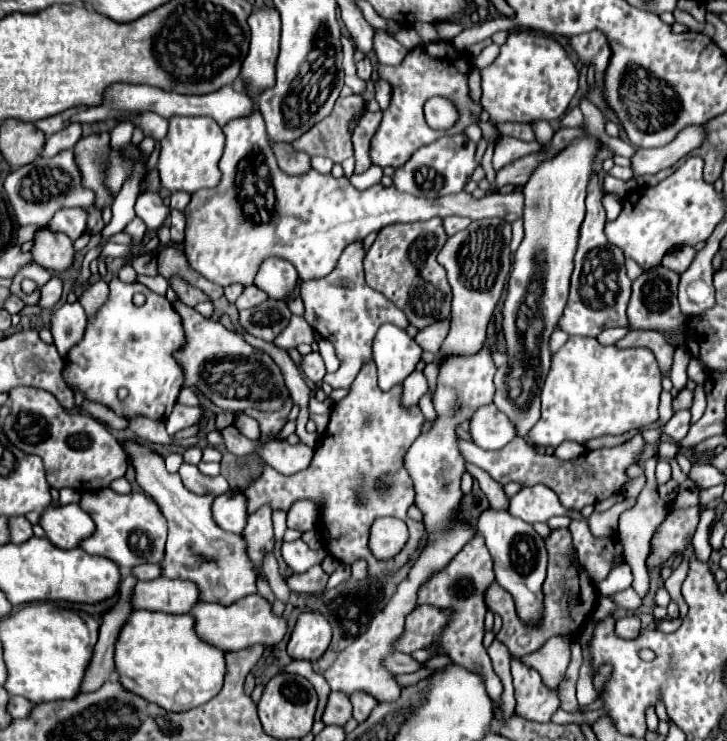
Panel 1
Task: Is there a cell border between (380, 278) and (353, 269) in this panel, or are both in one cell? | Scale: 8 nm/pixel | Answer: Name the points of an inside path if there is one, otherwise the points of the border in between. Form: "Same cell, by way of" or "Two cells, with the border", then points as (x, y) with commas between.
Two cells, with the border (365, 253), (364, 272), (367, 285), (385, 295), (389, 301), (392, 301), (392, 304), (395, 304), (403, 311), (408, 325)

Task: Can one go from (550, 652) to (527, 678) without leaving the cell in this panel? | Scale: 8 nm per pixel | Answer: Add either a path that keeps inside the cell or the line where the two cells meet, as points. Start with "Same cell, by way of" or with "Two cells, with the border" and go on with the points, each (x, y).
Two cells, with the border (518, 658), (526, 666), (538, 671), (547, 687), (559, 688)

